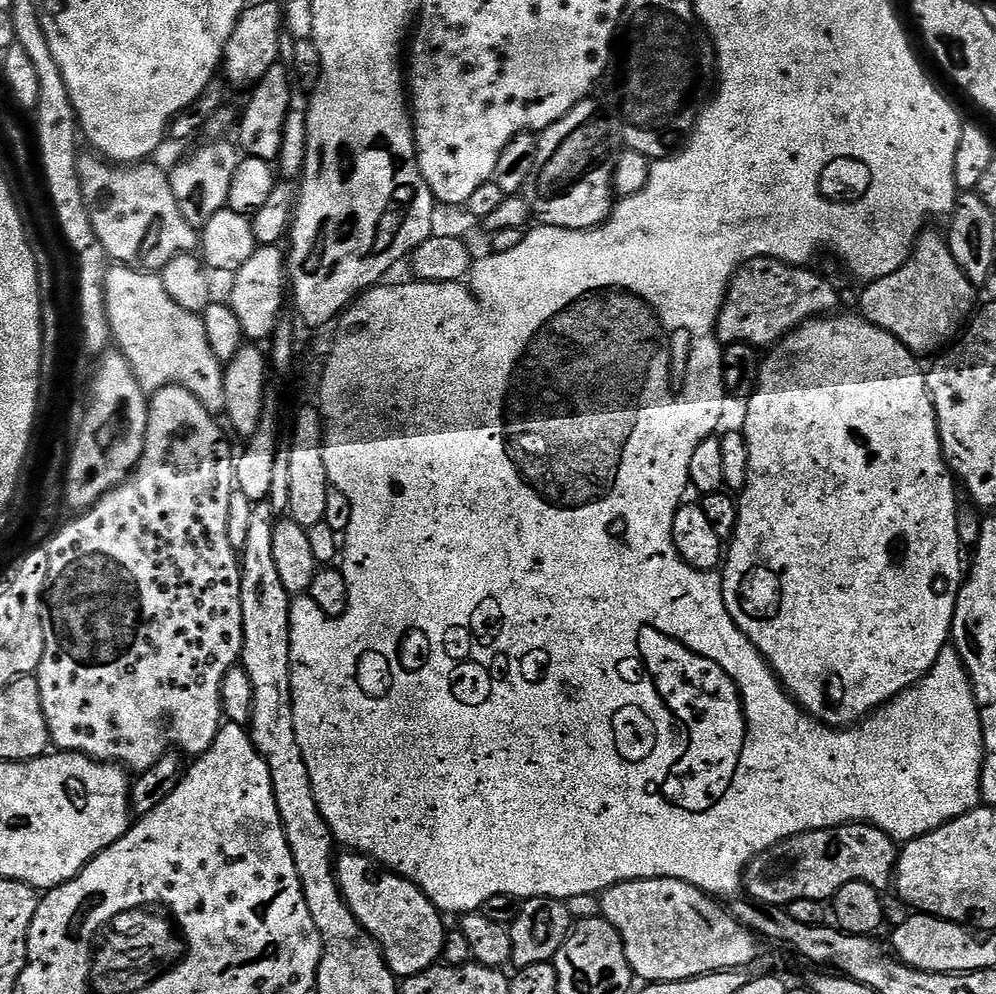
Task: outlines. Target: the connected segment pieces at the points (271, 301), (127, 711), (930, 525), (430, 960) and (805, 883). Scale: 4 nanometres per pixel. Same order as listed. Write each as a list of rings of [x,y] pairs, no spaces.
[[[275,244],[258,246],[254,254],[231,277],[232,297],[230,303],[238,322],[242,322],[245,337],[252,342],[267,341],[281,319],[280,311],[286,304],[286,256]]]
[[[170,384],[151,393],[148,401],[148,425],[142,458],[133,472],[128,473],[118,486],[114,486],[98,502],[85,508],[73,520],[65,519],[47,541],[50,558],[48,585],[44,591],[44,649],[42,662],[34,673],[40,691],[44,717],[48,723],[51,743],[62,752],[80,752],[93,760],[118,764],[133,773],[150,770],[158,758],[173,750],[188,758],[195,758],[210,750],[224,720],[222,706],[222,678],[226,670],[240,664],[244,645],[242,630],[242,594],[240,593],[240,556],[230,544],[229,507],[234,489],[236,465],[234,451],[228,445],[222,429],[216,425],[217,417],[190,394],[190,390]]]
[[[829,314],[819,318],[807,320],[800,327],[785,336],[779,344],[775,345],[763,357],[760,366],[760,377],[756,380],[756,390],[751,396],[747,397],[746,404],[748,409],[744,412],[744,425],[742,431],[746,450],[748,451],[748,477],[744,483],[742,491],[738,496],[740,513],[738,514],[738,526],[736,533],[726,548],[726,559],[722,564],[722,579],[724,581],[724,601],[726,610],[730,618],[750,638],[750,642],[756,649],[764,655],[768,665],[776,673],[776,677],[783,684],[788,695],[804,709],[808,715],[813,716],[815,720],[821,720],[823,724],[833,726],[852,726],[865,719],[869,714],[878,708],[883,708],[885,704],[890,703],[895,696],[902,694],[910,686],[914,686],[922,679],[924,675],[935,666],[938,658],[944,648],[949,647],[950,637],[952,635],[952,619],[956,609],[956,599],[960,593],[962,583],[962,568],[960,572],[960,524],[956,521],[956,488],[957,481],[950,471],[947,460],[944,459],[944,451],[940,445],[940,431],[936,421],[936,411],[932,405],[932,399],[928,393],[928,377],[925,369],[920,369],[921,361],[894,334],[882,330],[878,326],[869,324],[863,316],[853,314],[853,316],[840,316],[841,314]]]
[[[344,854],[335,861],[336,880],[340,884],[340,893],[344,900],[352,907],[352,913],[358,918],[358,922],[365,928],[372,939],[380,946],[380,951],[384,954],[384,960],[393,976],[397,978],[407,978],[417,976],[425,972],[427,968],[435,968],[441,963],[444,954],[444,928],[445,917],[426,898],[426,894],[414,882],[402,878],[397,872],[389,872],[387,868],[370,859],[363,854]]]
[[[863,822],[840,824],[837,828],[823,828],[817,832],[803,832],[797,836],[791,836],[772,848],[766,849],[762,854],[758,854],[744,869],[743,887],[746,892],[748,888],[747,895],[753,900],[781,906],[787,906],[790,902],[799,900],[828,902],[838,890],[842,890],[842,886],[850,882],[866,882],[881,890],[891,889],[894,884],[897,859],[897,841],[891,840],[882,829]]]

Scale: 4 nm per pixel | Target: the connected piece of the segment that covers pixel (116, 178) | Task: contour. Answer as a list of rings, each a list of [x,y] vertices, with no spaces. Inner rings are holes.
[[[81,155],[76,170],[94,234],[98,236],[109,261],[159,274],[174,258],[199,249],[200,232],[186,222],[182,210],[178,210],[167,171],[163,172],[153,162],[121,166],[109,163],[99,155],[91,155]]]

